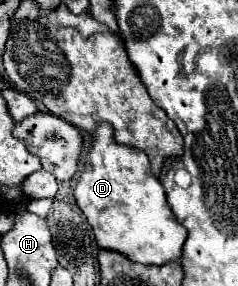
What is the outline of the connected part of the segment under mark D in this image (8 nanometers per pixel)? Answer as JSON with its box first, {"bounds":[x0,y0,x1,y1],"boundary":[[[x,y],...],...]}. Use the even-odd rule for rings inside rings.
{"bounds":[74,122,186,266],"boundary":[[[104,122],[94,128],[92,144],[84,156],[84,166],[74,188],[76,204],[86,214],[96,244],[140,264],[162,266],[170,260],[180,260],[186,228],[176,222],[166,202],[166,192],[152,174],[150,158],[138,148],[118,144],[112,132],[114,128]]]}

